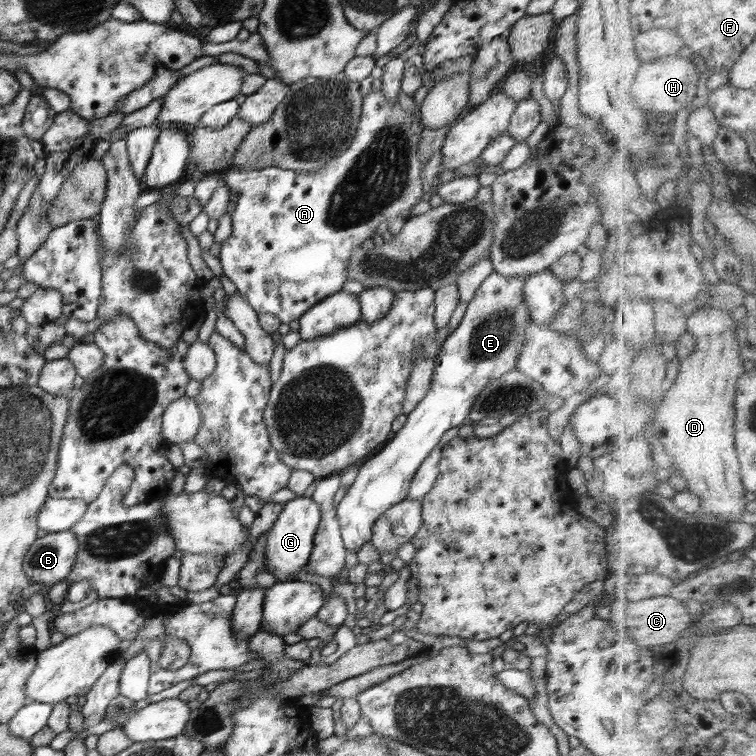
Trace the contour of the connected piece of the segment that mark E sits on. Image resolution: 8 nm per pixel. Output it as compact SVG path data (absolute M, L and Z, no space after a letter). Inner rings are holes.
M492 272L482 282L460 326L440 344L435 359L434 376L422 402L408 414L406 424L386 443L386 446L359 466L359 473L346 495L336 505L337 519L341 524L344 548L358 552L368 544L373 535L373 526L394 504L408 496L410 483L423 460L438 447L446 430L461 427L469 422L474 400L495 378L517 368L524 343L524 335L530 322L530 310L522 298L526 276L506 278Z

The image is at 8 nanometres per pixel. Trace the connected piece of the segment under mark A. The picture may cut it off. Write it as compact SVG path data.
M370 91L363 97L363 105L361 106L361 117L356 129L352 144L340 156L331 158L318 171L300 172L299 170L286 170L278 167L256 168L256 169L228 169L225 173L223 184L225 184L231 194L235 197L233 202L232 233L226 240L220 244L219 259L222 265L224 277L230 279L236 286L238 293L248 301L248 305L258 313L258 315L270 314L280 319L280 323L289 324L293 320L299 320L310 308L322 302L344 289L344 283L348 280L348 270L346 263L352 256L353 250L357 246L361 246L364 240L372 238L377 226L380 222L394 221L396 218L404 218L405 221L410 217L409 210L415 204L422 200L422 194L425 190L425 182L422 176L423 162L419 157L418 143L420 133L424 126L421 124L421 115L419 109L415 113L408 114L398 103L392 104L386 95L382 95L381 91Z

